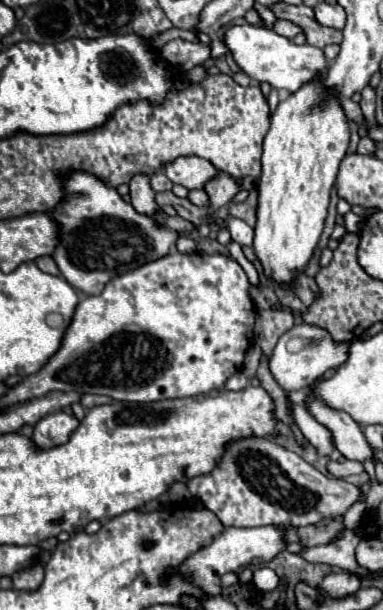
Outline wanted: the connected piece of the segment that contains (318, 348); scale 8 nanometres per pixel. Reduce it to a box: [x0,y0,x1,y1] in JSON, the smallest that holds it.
[269,324,347,392]

